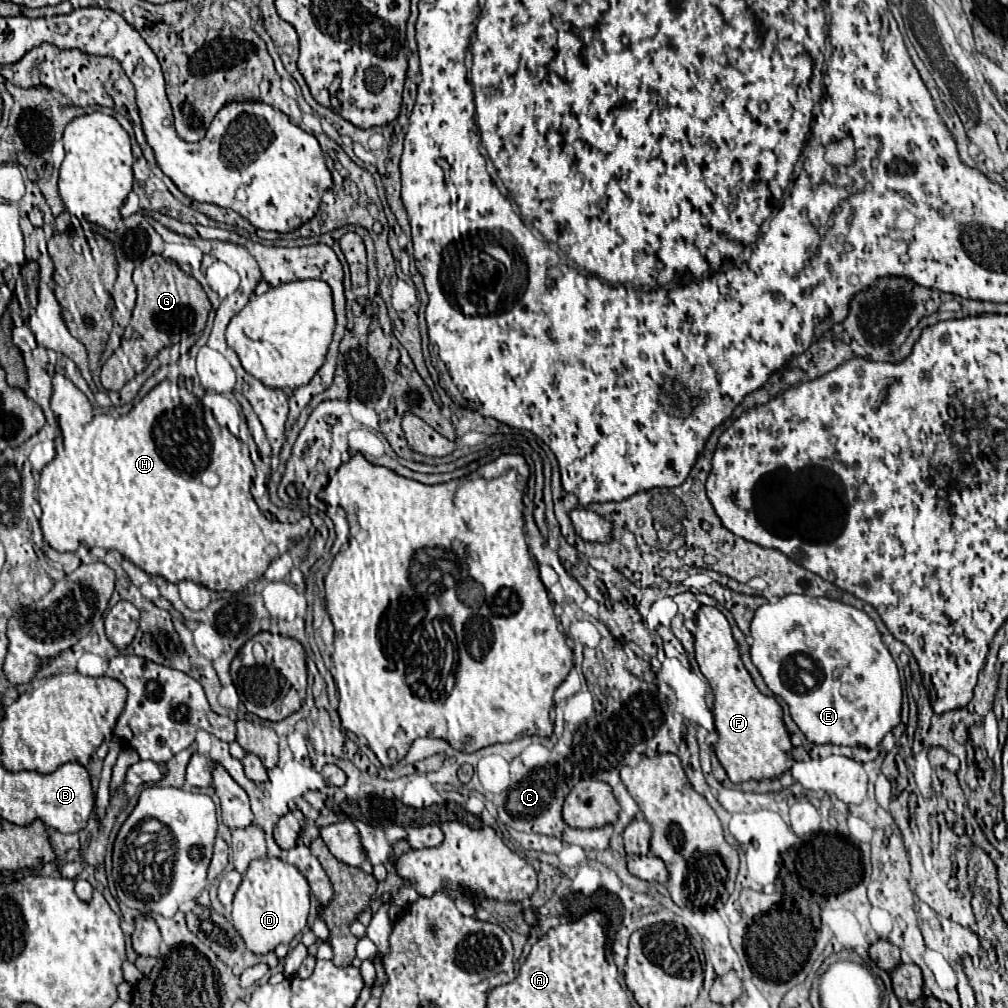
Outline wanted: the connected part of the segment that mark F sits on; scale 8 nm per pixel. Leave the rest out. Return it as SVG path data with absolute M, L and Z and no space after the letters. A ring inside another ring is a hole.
M701 606L697 612L697 630L695 630L695 658L709 680L713 690L713 718L719 742L715 754L725 768L733 784L747 780L777 778L793 766L791 758L791 740L783 724L783 712L775 698L765 696L753 684L751 674L741 662L737 642L731 636L731 626L727 618L709 606Z

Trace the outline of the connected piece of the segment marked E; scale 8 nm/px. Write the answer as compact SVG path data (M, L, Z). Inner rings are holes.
M787 594L777 602L765 602L751 620L751 660L765 684L781 696L799 730L813 744L841 744L875 748L901 718L901 680L897 666L885 648L875 622L853 606L831 598Z

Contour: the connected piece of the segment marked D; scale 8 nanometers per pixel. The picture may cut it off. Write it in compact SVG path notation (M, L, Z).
M281 858L253 860L233 900L233 924L253 954L269 954L279 944L289 944L307 926L309 884L293 864Z

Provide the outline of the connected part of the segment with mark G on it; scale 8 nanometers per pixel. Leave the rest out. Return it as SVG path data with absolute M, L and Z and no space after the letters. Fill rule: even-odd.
M151 256L139 268L135 268L133 282L137 286L137 306L133 310L131 324L125 328L119 348L101 368L101 384L109 392L121 390L138 372L145 370L161 348L179 342L181 330L199 336L211 312L211 302L201 284L193 276L181 272L175 262L161 256ZM130 362L136 374L129 367Z

